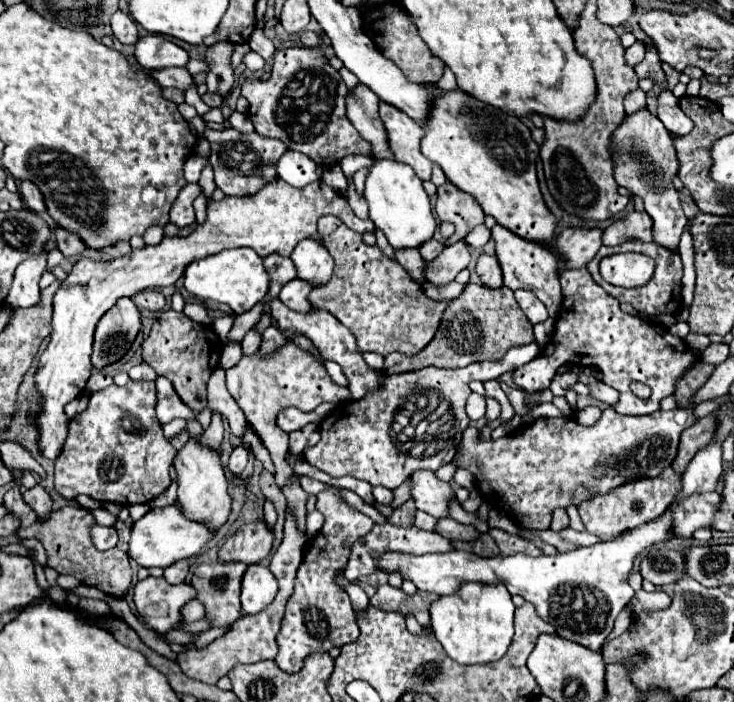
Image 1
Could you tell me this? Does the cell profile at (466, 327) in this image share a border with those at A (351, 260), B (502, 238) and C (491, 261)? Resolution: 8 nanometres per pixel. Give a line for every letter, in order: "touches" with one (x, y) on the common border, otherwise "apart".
A: touches (428, 342)
B: touches (508, 287)
C: touches (492, 288)

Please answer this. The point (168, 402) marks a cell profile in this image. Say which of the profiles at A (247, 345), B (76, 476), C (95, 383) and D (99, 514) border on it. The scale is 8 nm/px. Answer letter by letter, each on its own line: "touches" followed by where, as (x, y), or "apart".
A: apart
B: touches (156, 404)
C: apart
D: apart

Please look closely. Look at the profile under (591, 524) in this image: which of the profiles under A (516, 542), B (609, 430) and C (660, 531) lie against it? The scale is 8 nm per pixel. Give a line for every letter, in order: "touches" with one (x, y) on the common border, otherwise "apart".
A: apart
B: touches (625, 484)
C: touches (648, 521)

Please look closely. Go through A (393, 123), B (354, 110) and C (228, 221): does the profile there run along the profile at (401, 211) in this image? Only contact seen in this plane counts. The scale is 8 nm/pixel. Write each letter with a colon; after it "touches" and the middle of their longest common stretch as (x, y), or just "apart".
A: touches (410, 167)
B: touches (384, 158)
C: touches (373, 222)

